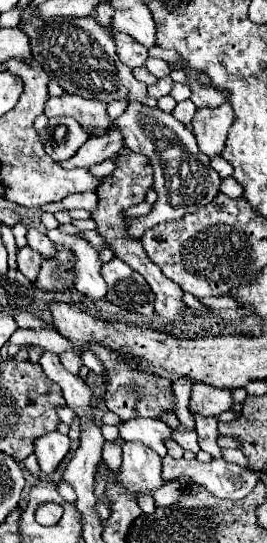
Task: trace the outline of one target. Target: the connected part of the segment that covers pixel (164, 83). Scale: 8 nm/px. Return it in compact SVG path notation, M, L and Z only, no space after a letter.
M163 77L163 79L159 79L155 85L149 85L149 87L147 87L147 93L149 93L149 97L153 97L153 99L159 99L159 97L165 97L165 95L169 95L169 91L171 91L171 85L173 85L171 77Z

